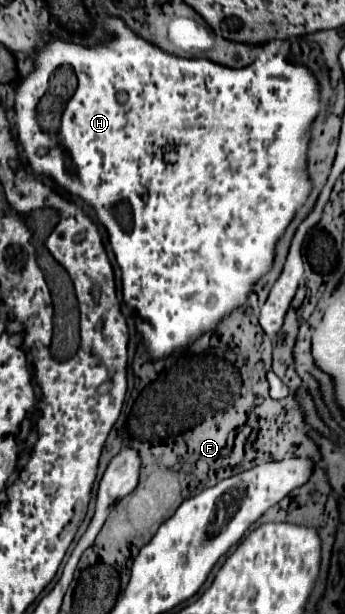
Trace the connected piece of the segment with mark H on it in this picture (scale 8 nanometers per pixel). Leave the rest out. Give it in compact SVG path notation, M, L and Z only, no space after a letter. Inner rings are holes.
M106 17L104 29L106 29L106 33L112 35L112 39L104 45L94 47L94 49L86 49L84 45L66 43L66 41L52 41L52 43L40 45L40 49L36 51L36 69L20 81L20 87L16 91L16 117L18 117L16 125L18 125L20 143L28 155L30 167L36 173L44 173L44 175L52 177L62 189L66 189L68 193L72 193L76 197L82 197L84 201L88 201L88 205L94 207L98 221L108 231L110 245L112 245L116 261L122 269L124 303L134 305L138 309L136 329L138 329L140 337L146 341L150 357L158 359L158 357L174 353L176 349L186 349L202 333L214 331L218 327L218 323L230 311L234 311L236 307L246 303L250 287L262 275L266 275L270 271L270 265L274 259L274 247L276 247L278 239L282 237L284 229L294 219L296 211L306 201L306 197L310 195L310 189L312 189L312 181L310 181L310 175L306 169L306 143L308 143L310 123L316 119L316 115L322 109L320 87L318 87L316 77L310 71L306 71L306 66L292 64L286 59L278 59L278 57L272 57L270 61L258 59L250 67L228 69L228 67L222 67L222 65L212 63L208 59L185 59L165 53L159 47L132 33L126 27L126 23L122 23L122 19L118 19L118 17ZM62 65L68 65L74 71L74 75L78 79L78 89L74 91L70 101L64 103L60 127L52 135L52 133L42 131L42 127L40 127L38 103L50 87L50 77ZM118 93L126 93L124 103L118 101Z

